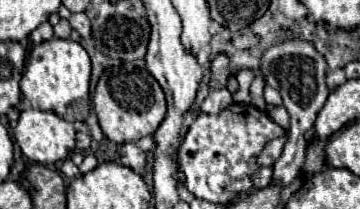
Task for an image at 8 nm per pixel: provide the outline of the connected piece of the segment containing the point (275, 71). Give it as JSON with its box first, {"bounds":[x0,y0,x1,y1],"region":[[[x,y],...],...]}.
{"bounds":[260,40,330,186],"region":[[[284,40],[276,46],[270,46],[264,50],[260,58],[260,72],[268,86],[276,88],[282,96],[282,106],[290,114],[290,126],[286,130],[286,146],[282,150],[282,156],[274,162],[274,180],[280,180],[282,186],[290,184],[296,174],[300,172],[300,166],[306,158],[306,146],[308,138],[312,138],[312,126],[316,120],[318,110],[324,106],[330,90],[326,86],[326,60],[324,56],[314,48],[312,42],[306,40]]]}

